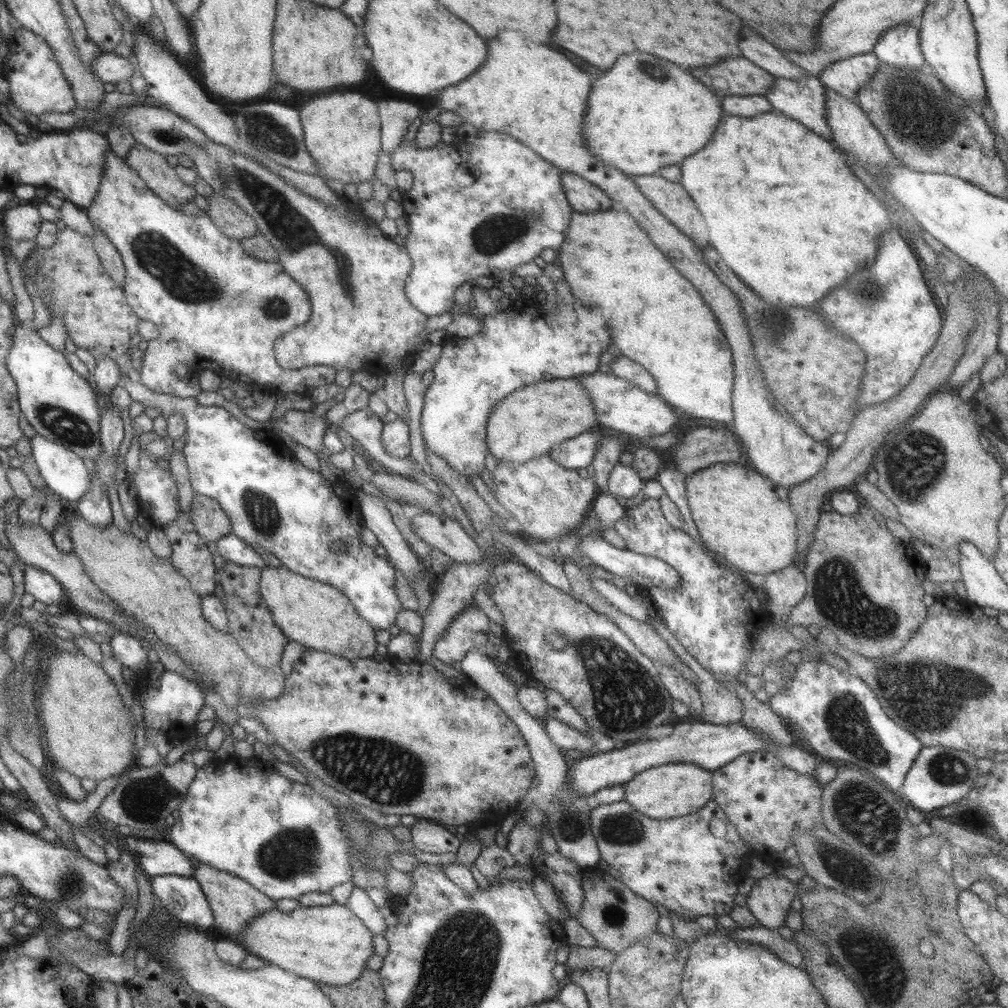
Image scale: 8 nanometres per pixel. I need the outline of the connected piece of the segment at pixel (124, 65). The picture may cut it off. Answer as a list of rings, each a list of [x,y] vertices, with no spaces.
[[[102,53],[92,60],[91,68],[102,82],[118,82],[130,80],[135,72],[133,60],[128,60],[116,53]]]

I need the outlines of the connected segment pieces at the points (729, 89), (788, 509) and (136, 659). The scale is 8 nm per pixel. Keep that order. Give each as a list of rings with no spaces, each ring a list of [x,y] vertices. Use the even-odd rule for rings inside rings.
[[[726,58],[714,66],[690,68],[690,74],[706,84],[718,98],[738,95],[764,95],[776,76],[747,58]]]
[[[746,462],[717,463],[694,472],[686,480],[686,496],[702,541],[711,550],[726,556],[740,571],[766,575],[797,562],[797,516],[789,499],[789,490],[766,480]]]
[[[116,632],[112,634],[110,644],[113,655],[125,669],[139,672],[149,664],[148,649],[144,649],[140,645],[140,639],[131,633]]]

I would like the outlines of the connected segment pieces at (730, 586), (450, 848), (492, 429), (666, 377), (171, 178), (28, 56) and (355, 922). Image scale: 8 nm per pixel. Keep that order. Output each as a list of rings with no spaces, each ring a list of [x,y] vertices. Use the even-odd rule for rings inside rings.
[[[646,498],[642,504],[626,507],[626,514],[614,528],[626,542],[627,550],[663,560],[678,571],[679,585],[669,593],[653,592],[640,585],[642,594],[662,612],[662,621],[674,638],[717,682],[736,681],[742,665],[752,660],[758,633],[772,623],[767,603],[758,601],[754,585],[715,561],[685,531],[668,524],[659,499]]]
[[[416,818],[409,829],[415,848],[424,852],[442,855],[446,852],[456,852],[461,845],[455,834],[434,819]]]
[[[577,377],[563,379],[553,378],[551,380],[542,380],[524,388],[512,392],[502,400],[494,412],[491,412],[487,422],[487,438],[489,453],[494,456],[496,461],[507,461],[517,464],[524,464],[531,459],[549,454],[549,450],[554,446],[575,438],[584,432],[589,432],[598,428],[597,413],[594,411],[594,405],[584,391],[581,382]]]
[[[612,209],[598,212],[581,213],[574,211],[572,220],[568,230],[565,234],[565,239],[557,250],[558,260],[560,260],[560,268],[563,270],[565,281],[570,287],[571,293],[582,304],[586,306],[600,306],[602,315],[608,325],[608,333],[611,342],[614,346],[618,346],[622,355],[627,356],[630,360],[643,366],[653,376],[657,382],[657,393],[664,401],[672,406],[672,408],[680,408],[696,418],[710,418],[716,422],[724,422],[730,424],[734,422],[734,410],[732,407],[732,393],[734,392],[734,363],[732,360],[732,351],[723,330],[710,310],[710,307],[705,303],[702,295],[697,291],[697,288],[688,280],[684,278],[675,266],[672,266],[669,258],[663,252],[660,252],[654,244],[652,239],[647,235],[647,232],[639,226],[638,221],[626,211],[617,211]]]
[[[134,142],[126,161],[140,175],[150,191],[172,208],[180,210],[182,204],[196,199],[194,185],[185,184],[176,175],[174,168],[166,161],[166,156]]]
[[[25,28],[12,31],[8,36],[10,54],[6,68],[2,70],[4,77],[8,80],[9,94],[12,102],[26,114],[34,114],[40,117],[47,112],[70,113],[75,108],[74,93],[70,83],[66,80],[63,70],[60,68],[58,59],[46,41],[37,34]]]
[[[330,904],[330,906],[314,906],[296,908],[292,912],[282,910],[270,910],[262,912],[258,918],[254,918],[242,936],[229,937],[240,944],[248,953],[260,956],[269,964],[278,965],[280,968],[292,972],[318,984],[345,985],[354,982],[366,967],[369,958],[374,953],[374,934],[355,916],[345,905]]]

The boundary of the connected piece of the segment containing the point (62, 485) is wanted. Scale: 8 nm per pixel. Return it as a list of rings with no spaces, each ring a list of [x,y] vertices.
[[[41,435],[31,439],[32,456],[45,486],[51,488],[68,506],[75,506],[92,484],[83,459],[66,446]]]

